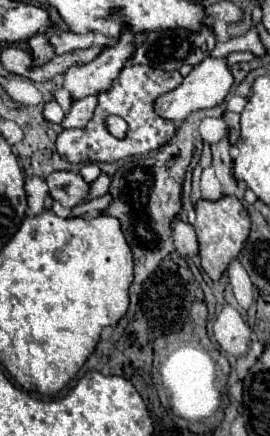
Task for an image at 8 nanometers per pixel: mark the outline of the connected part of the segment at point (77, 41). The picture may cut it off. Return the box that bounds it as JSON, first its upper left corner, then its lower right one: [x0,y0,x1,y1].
[49,32,93,54]

